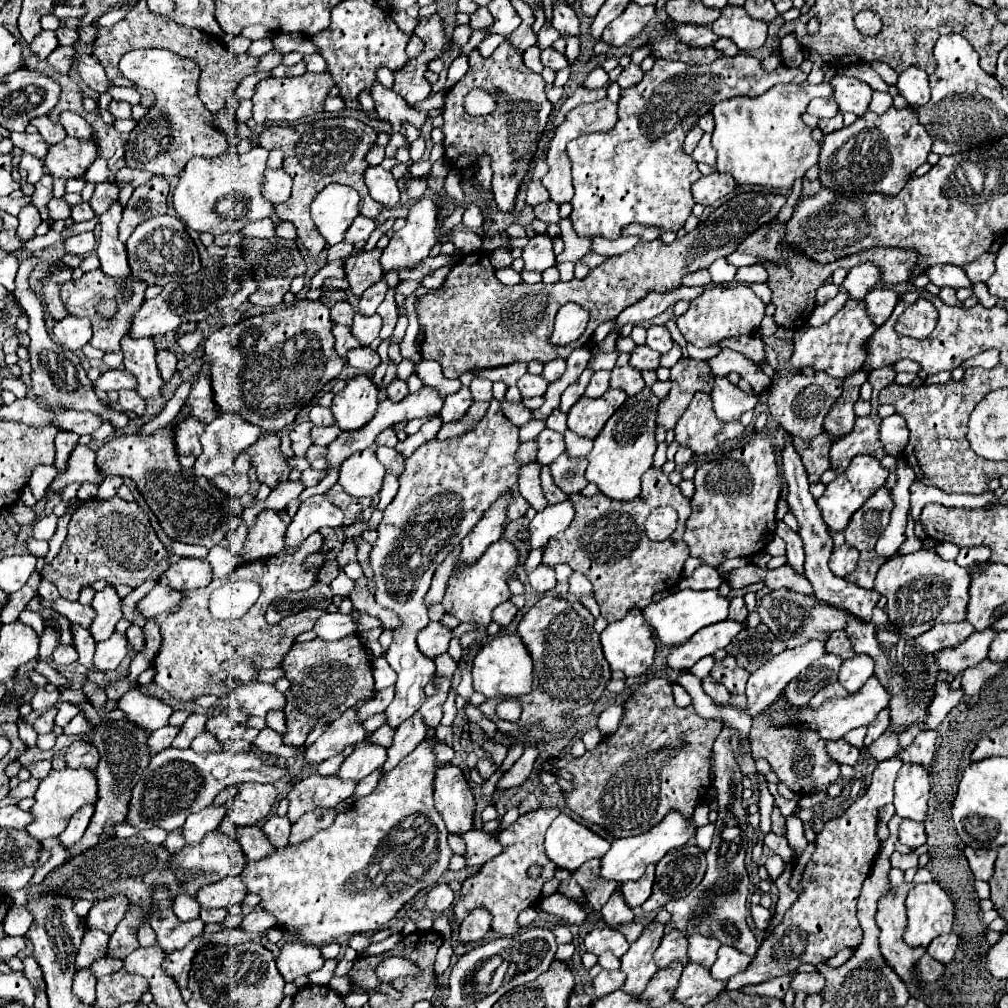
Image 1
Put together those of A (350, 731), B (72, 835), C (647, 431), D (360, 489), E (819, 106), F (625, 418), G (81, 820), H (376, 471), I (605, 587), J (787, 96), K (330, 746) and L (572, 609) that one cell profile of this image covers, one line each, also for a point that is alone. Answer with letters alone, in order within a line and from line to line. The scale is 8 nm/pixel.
A K
B G
C F
D H
E
I
J
L

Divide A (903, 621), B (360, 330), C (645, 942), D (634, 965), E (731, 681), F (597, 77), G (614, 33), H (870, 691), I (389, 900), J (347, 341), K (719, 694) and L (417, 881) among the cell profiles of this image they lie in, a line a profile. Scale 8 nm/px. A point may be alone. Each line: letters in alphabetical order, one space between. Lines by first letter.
A
B
C D
E
F
G
H
I L
J
K

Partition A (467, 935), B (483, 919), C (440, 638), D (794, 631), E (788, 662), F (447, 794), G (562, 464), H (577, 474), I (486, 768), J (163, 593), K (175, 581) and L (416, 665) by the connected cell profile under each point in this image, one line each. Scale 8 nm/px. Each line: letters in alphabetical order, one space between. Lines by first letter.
A B
C
D
E
F
G H
I
J
K
L

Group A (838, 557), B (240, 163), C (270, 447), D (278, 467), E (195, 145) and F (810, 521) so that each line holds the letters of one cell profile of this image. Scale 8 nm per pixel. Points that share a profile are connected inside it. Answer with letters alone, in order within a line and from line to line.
A
B
C D
E
F

